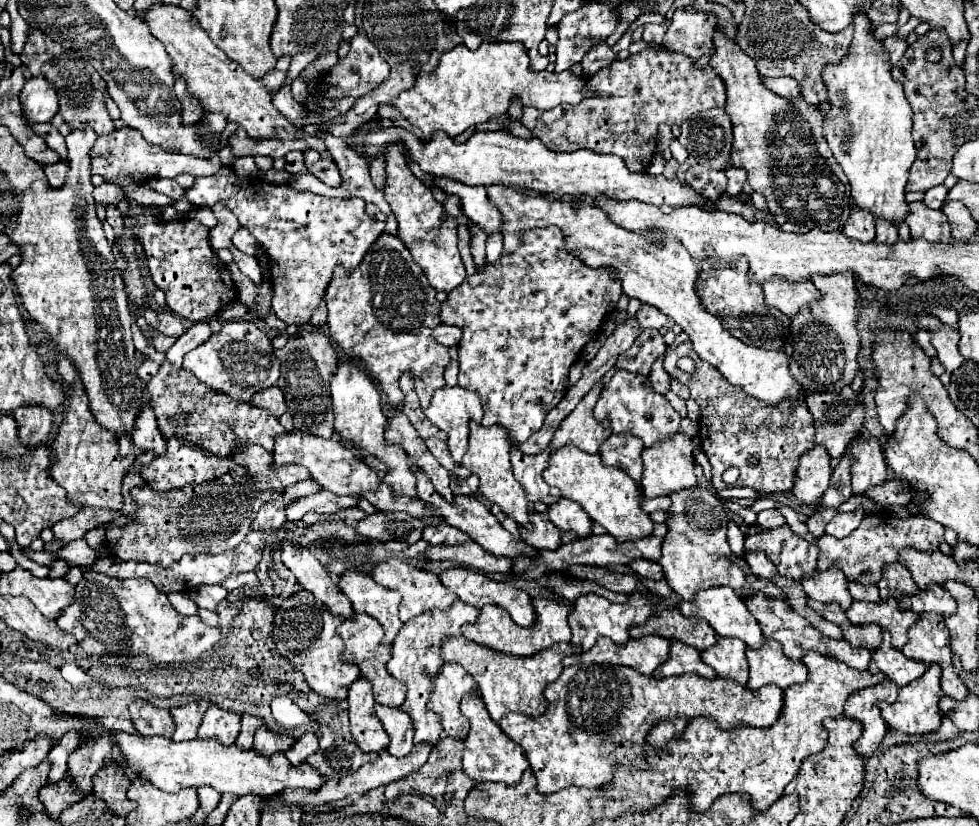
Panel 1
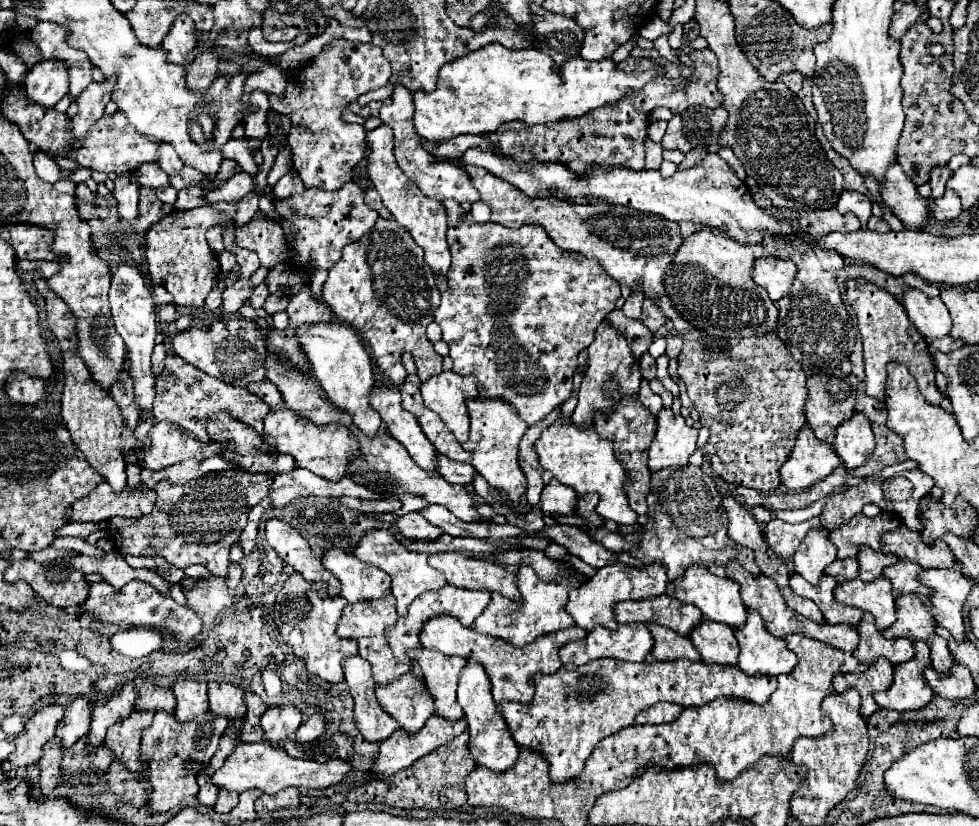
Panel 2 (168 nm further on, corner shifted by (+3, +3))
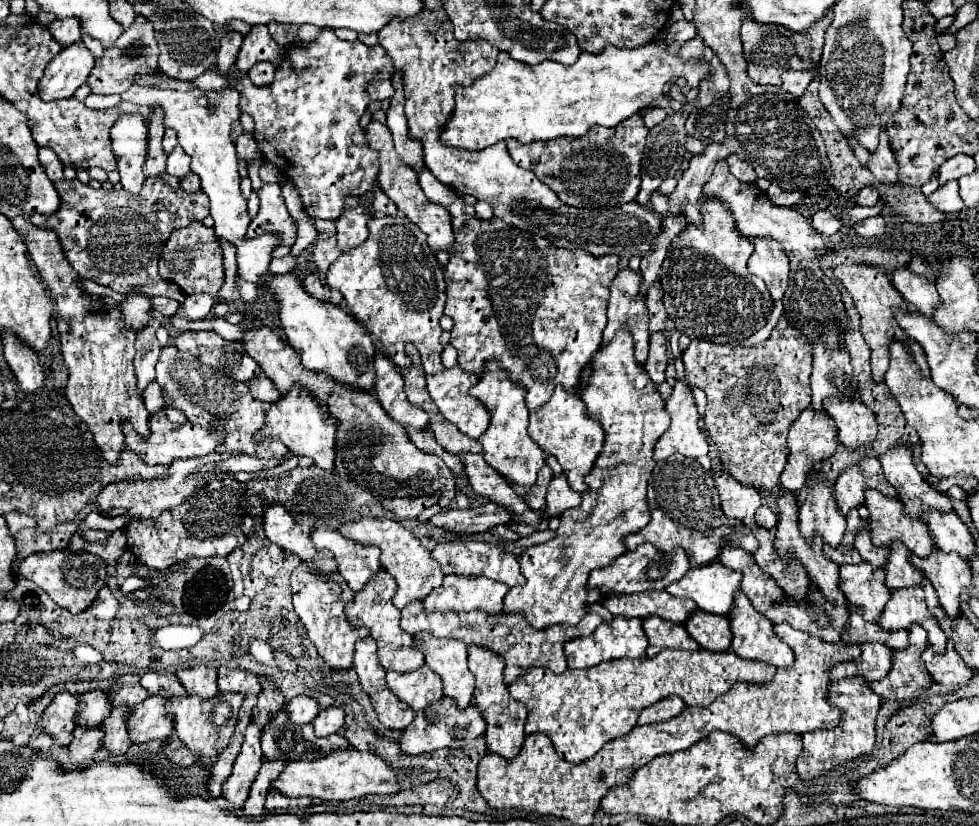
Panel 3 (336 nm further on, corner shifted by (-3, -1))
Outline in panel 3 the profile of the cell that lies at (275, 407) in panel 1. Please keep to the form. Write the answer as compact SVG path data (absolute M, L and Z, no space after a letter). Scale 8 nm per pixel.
M260 374L258 378L252 378L252 380L250 380L250 384L248 384L248 388L250 388L252 396L254 396L254 398L258 398L258 400L262 400L264 404L276 402L276 400L280 398L280 394L278 394L276 386L274 386L274 384L270 382L270 378L266 378L264 374Z

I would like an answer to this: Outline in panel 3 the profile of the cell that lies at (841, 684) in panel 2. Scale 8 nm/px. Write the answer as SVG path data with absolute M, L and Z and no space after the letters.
M876 642L876 644L860 646L860 650L862 650L862 654L858 660L838 662L836 666L832 666L830 678L842 680L848 676L864 676L868 682L874 682L874 680L884 678L890 672L892 650L888 646L882 646L880 642Z

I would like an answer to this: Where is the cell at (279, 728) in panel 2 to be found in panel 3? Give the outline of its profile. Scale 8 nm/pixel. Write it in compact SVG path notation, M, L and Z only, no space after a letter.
M300 694L288 702L288 718L294 724L310 724L320 712L320 704L306 694Z

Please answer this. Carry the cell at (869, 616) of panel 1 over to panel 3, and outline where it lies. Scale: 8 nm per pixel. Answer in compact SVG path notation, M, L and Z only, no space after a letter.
M860 562L860 564L842 564L840 566L840 582L838 582L840 590L846 594L846 600L854 606L858 606L862 610L862 618L876 622L884 610L884 604L890 598L890 590L884 584L884 570L872 570L872 566L868 562Z

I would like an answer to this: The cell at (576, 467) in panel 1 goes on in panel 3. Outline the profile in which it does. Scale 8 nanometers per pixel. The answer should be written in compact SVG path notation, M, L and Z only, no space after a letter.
M556 386L550 400L538 410L530 412L528 434L546 450L546 454L552 454L558 458L572 490L584 492L588 488L584 484L584 476L592 470L604 446L604 430L598 420L586 416L586 406L576 394L570 394L562 390L562 386Z

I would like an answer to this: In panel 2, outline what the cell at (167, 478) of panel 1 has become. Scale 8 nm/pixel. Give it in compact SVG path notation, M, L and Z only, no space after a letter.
M156 422L150 430L150 440L152 440L152 446L150 450L146 450L142 460L144 468L150 468L150 470L164 470L184 460L202 462L210 456L220 454L218 444L200 442L192 434L168 422Z

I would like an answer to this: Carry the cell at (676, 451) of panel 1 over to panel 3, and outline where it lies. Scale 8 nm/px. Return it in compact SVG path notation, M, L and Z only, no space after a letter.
M678 376L672 394L666 400L666 412L672 416L672 424L656 442L654 460L664 460L676 452L690 458L700 458L708 454L708 440L698 426L694 396Z

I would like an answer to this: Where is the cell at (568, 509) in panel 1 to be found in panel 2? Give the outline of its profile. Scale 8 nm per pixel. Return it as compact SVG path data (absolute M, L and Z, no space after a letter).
M556 478L550 480L548 486L544 486L542 490L542 498L540 498L540 508L544 514L548 516L574 516L576 514L576 502L578 502L578 494L560 484Z

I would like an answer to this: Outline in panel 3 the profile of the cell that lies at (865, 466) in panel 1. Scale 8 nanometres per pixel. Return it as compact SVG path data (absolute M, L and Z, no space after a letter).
M828 398L824 410L834 418L838 426L838 438L846 448L868 444L876 438L874 412L854 398Z

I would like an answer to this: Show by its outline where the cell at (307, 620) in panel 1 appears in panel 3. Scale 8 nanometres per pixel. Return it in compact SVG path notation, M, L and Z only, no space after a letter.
M302 562L290 576L294 610L298 612L308 638L314 642L314 646L318 648L324 662L328 662L332 668L346 670L352 666L354 642L358 638L366 638L368 630L366 628L352 628L346 614L344 614L344 606L350 596L350 588L346 586L346 580L342 576L338 578L338 574L336 576L322 576L312 570L314 568L310 564Z

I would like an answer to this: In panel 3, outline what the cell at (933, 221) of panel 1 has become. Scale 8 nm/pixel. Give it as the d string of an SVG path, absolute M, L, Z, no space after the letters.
M882 130L880 144L878 144L876 152L870 154L870 158L868 158L868 170L870 170L870 172L876 176L876 180L880 180L882 184L888 184L888 186L900 184L900 182L898 182L898 164L896 164L896 160L894 160L892 150L890 150L886 130Z

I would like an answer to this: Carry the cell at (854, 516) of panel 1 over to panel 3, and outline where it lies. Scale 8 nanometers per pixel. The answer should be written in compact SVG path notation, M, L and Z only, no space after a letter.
M868 456L862 462L848 466L834 484L834 494L838 498L838 506L842 514L848 514L848 510L862 506L864 502L864 490L876 488L882 494L888 494L896 498L894 488L888 484L888 480L882 474L882 466L878 458Z

